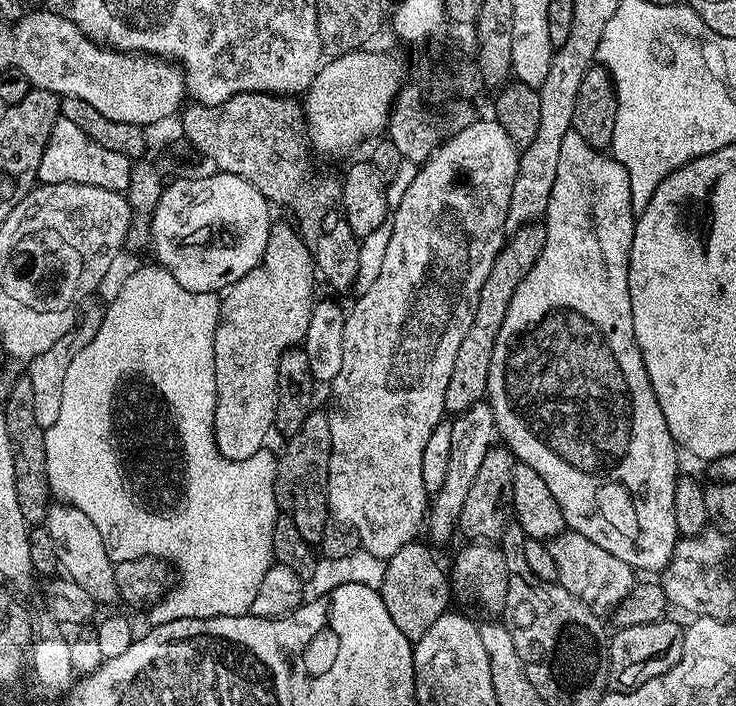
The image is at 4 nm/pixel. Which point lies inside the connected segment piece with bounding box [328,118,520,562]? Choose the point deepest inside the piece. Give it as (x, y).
(399, 341)

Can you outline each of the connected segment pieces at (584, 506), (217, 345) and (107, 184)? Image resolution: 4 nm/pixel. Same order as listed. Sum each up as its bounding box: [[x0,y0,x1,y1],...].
[[486,130,678,574],[212,223,318,460],[36,118,133,193]]

